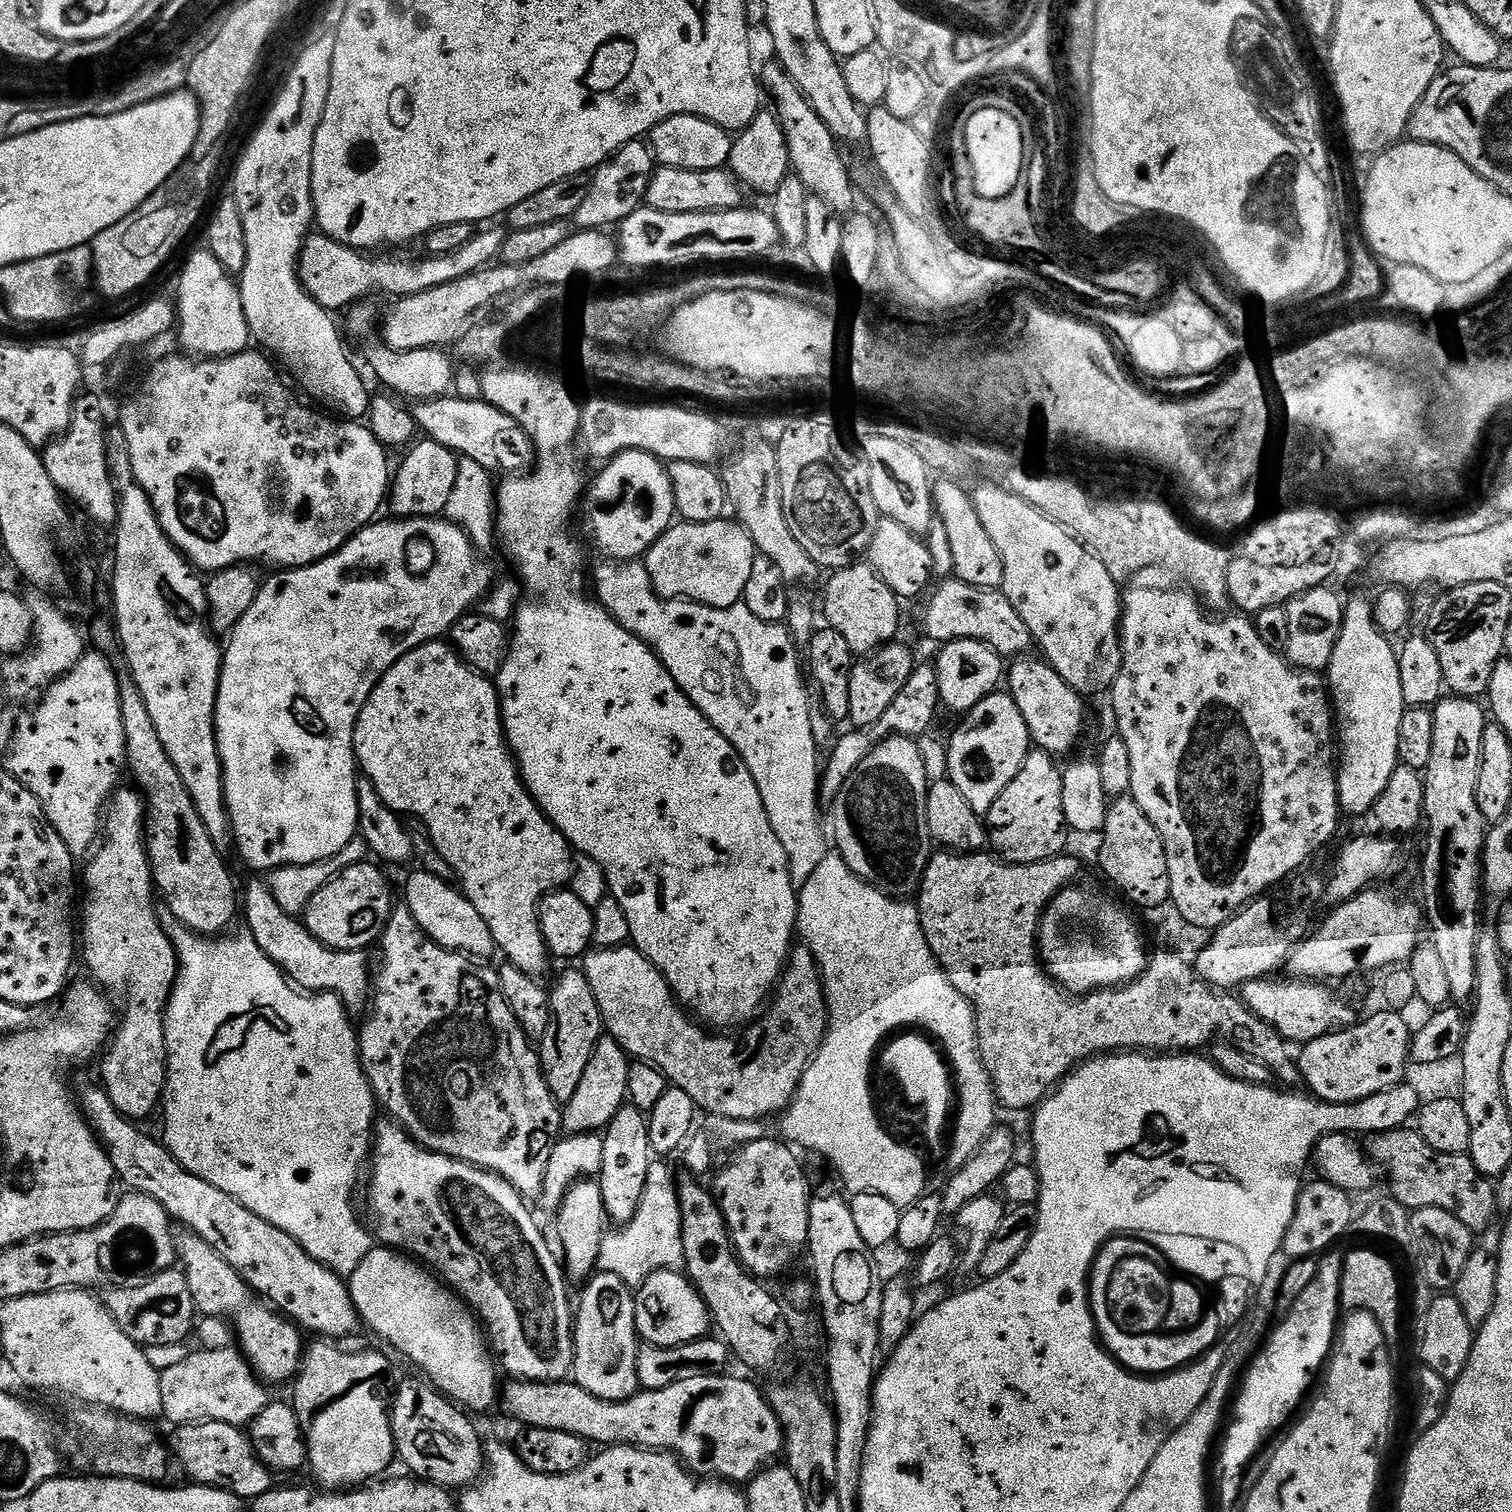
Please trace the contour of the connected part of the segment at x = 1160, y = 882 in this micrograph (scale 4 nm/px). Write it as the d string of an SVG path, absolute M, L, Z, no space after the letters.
M1131 795L1117 796L1107 805L1105 826L1099 839L1100 868L1129 905L1137 904L1141 910L1147 910L1170 900L1170 870L1166 866L1164 843L1154 822L1142 814L1142 806Z

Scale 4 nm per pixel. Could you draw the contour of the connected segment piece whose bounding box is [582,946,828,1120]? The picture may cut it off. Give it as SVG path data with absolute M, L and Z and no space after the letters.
M634 946L589 951L583 961L582 971L590 982L590 988L594 990L594 998L598 998L605 1029L609 1033L612 1031L613 1038L617 1040L613 1041L629 1057L655 1064L675 1087L690 1094L697 1109L704 1111L705 1108L712 1116L725 1116L731 1120L764 1120L775 1112L776 1115L783 1113L796 1096L804 1071L815 1058L828 1032L828 1002L824 998L820 966L806 946L797 947L788 957L784 974L763 1013L764 1021L761 1024L753 1023L747 1029L749 1032L744 1036L744 1044L740 1040L731 1040L728 1037L731 1035L713 1034L701 1027L687 1011L682 1010L676 993L664 975Z

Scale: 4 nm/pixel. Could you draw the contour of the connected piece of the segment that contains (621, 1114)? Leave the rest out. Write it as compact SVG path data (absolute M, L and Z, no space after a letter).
M635 1106L619 1108L608 1127L603 1129L602 1170L598 1177L602 1202L606 1202L609 1221L623 1226L634 1218L648 1185L648 1171L654 1162L654 1153L648 1137L648 1116L645 1109Z

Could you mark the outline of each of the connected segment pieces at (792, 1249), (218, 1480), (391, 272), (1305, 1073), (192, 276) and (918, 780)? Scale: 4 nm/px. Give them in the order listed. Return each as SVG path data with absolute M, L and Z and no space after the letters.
M765 1138L758 1142L750 1142L749 1144L743 1145L739 1149L740 1152L720 1173L717 1171L716 1176L716 1188L714 1187L714 1195L719 1203L722 1214L726 1218L726 1226L728 1232L732 1235L732 1244L736 1247L736 1257L744 1263L745 1268L757 1278L765 1278L764 1276L780 1276L800 1255L805 1255L806 1249L808 1248L808 1227L810 1226L810 1210L809 1199L810 1199L810 1187L808 1188L808 1176L804 1173L804 1168L800 1165L800 1160L795 1156L797 1153L793 1151L791 1147L783 1139L777 1138Z
M226 1422L185 1424L177 1427L170 1440L170 1452L175 1463L184 1467L189 1481L206 1488L221 1488L240 1500L251 1502L273 1491L274 1474L258 1458L249 1433L243 1427Z
M496 228L490 229L489 232L477 231L470 238L470 242L466 242L466 246L462 246L462 250L454 250L445 256L428 254L425 255L425 260L407 260L404 256L395 260L392 256L384 256L388 254L369 254L359 248L346 246L329 236L312 234L305 240L300 251L298 261L300 284L310 294L310 298L314 298L314 302L318 302L318 306L327 308L329 312L336 314L339 313L339 308L348 310L365 301L368 298L368 292L385 292L386 295L392 296L391 298L403 298L414 294L422 294L426 290L434 290L438 286L442 286L446 282L454 282L458 278L466 278L470 274L489 267L499 257L504 237L505 233L503 231L499 232Z
M1379 1010L1364 1021L1353 1023L1351 1026L1327 1032L1322 1038L1314 1038L1310 1043L1299 1049L1298 1063L1307 1091L1318 1100L1328 1104L1357 1104L1371 1096L1380 1098L1396 1087L1405 1079L1404 1071L1410 1068L1410 1049L1413 1033L1408 1032L1408 1024L1401 1013L1391 1010Z
M210 251L196 252L184 264L180 272L180 285L176 288L174 303L178 313L178 332L180 328L180 344L185 353L196 358L219 358L233 356L236 352L245 351L244 336L246 337L246 314L242 306L239 283L225 272L218 258Z
M907 734L889 736L850 774L836 795L832 808L832 828L836 831L838 855L868 884L883 888L890 896L912 898L917 895L928 859L934 851L930 826L926 822L926 798L930 775L915 739Z

